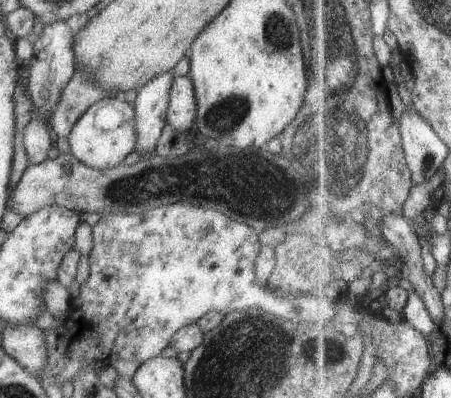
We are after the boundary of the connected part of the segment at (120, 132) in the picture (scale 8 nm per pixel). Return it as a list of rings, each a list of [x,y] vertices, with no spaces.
[[[121,96],[104,97],[95,101],[72,126],[67,142],[69,152],[84,165],[97,170],[116,167],[135,149],[137,142],[132,103],[126,102]]]

